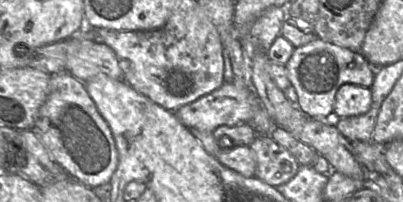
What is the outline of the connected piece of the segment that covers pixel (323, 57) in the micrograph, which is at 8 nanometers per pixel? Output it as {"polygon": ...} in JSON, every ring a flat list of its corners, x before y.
{"polygon":[[321,39,295,48,285,66,288,79,298,96,297,106,311,118,326,118,334,111,335,96,343,84,370,88,375,78,375,68,360,52,353,52]]}

